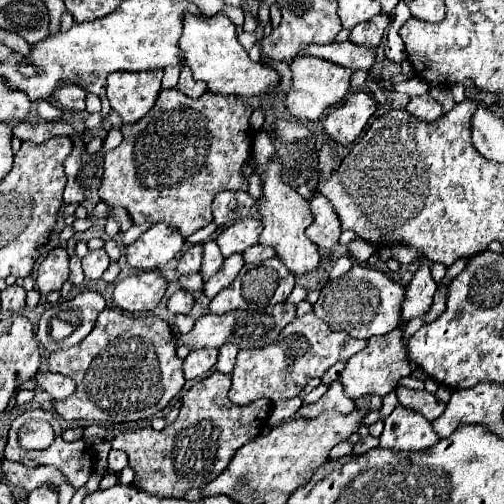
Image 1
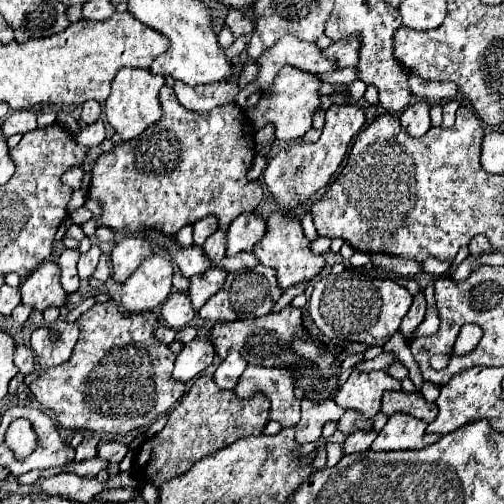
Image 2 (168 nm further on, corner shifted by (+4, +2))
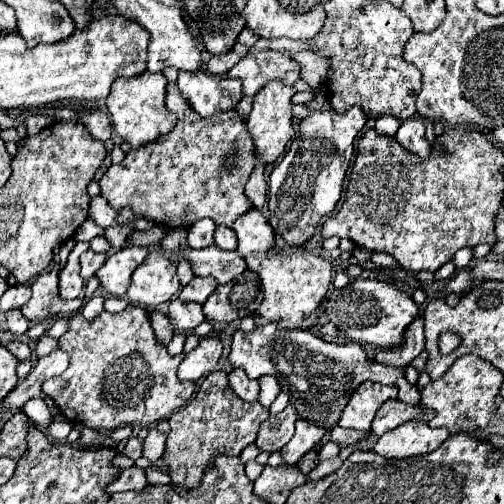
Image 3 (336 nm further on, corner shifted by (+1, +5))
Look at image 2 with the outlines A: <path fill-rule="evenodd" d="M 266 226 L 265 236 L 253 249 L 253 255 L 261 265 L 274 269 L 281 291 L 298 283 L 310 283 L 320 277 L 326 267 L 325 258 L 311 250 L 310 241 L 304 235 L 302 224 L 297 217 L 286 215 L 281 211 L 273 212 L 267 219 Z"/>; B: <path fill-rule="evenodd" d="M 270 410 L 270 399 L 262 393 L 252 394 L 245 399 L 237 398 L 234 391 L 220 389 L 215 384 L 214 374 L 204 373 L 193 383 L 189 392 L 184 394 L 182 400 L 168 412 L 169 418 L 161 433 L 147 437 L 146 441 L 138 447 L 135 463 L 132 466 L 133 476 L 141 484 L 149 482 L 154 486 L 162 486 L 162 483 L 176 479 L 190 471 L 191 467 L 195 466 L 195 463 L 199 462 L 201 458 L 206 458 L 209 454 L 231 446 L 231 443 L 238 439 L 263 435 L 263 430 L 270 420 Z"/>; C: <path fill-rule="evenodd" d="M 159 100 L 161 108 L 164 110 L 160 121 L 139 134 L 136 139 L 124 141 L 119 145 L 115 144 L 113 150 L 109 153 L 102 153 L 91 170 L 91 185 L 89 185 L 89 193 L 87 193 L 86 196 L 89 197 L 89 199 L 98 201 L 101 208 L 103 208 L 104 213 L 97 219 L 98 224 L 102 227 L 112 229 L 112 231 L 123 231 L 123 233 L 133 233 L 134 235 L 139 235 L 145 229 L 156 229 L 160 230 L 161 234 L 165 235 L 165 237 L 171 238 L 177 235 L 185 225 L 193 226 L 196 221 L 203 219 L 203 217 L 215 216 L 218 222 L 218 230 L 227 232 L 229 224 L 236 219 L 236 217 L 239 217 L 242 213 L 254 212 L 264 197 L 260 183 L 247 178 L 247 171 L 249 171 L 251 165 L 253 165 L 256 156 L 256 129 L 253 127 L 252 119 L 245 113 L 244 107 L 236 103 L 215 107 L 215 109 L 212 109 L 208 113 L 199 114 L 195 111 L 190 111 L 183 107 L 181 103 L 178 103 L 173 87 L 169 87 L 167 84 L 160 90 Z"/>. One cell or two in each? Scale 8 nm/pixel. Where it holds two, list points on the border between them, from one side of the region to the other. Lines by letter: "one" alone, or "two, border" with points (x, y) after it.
A: one
B: one
C: one

